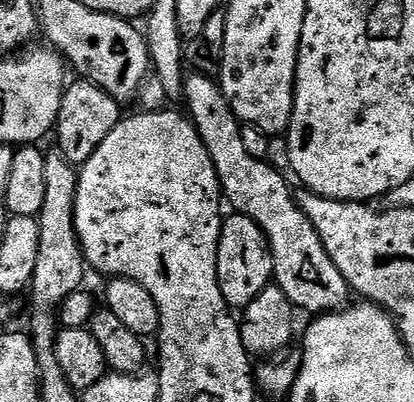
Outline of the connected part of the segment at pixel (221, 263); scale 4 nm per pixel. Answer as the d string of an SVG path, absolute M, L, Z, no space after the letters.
M235 212L229 213L223 219L220 228L220 243L218 244L218 256L216 257L216 271L218 272L218 288L222 288L222 296L229 308L243 308L258 296L273 281L274 260L270 252L270 244L254 224L246 216Z

